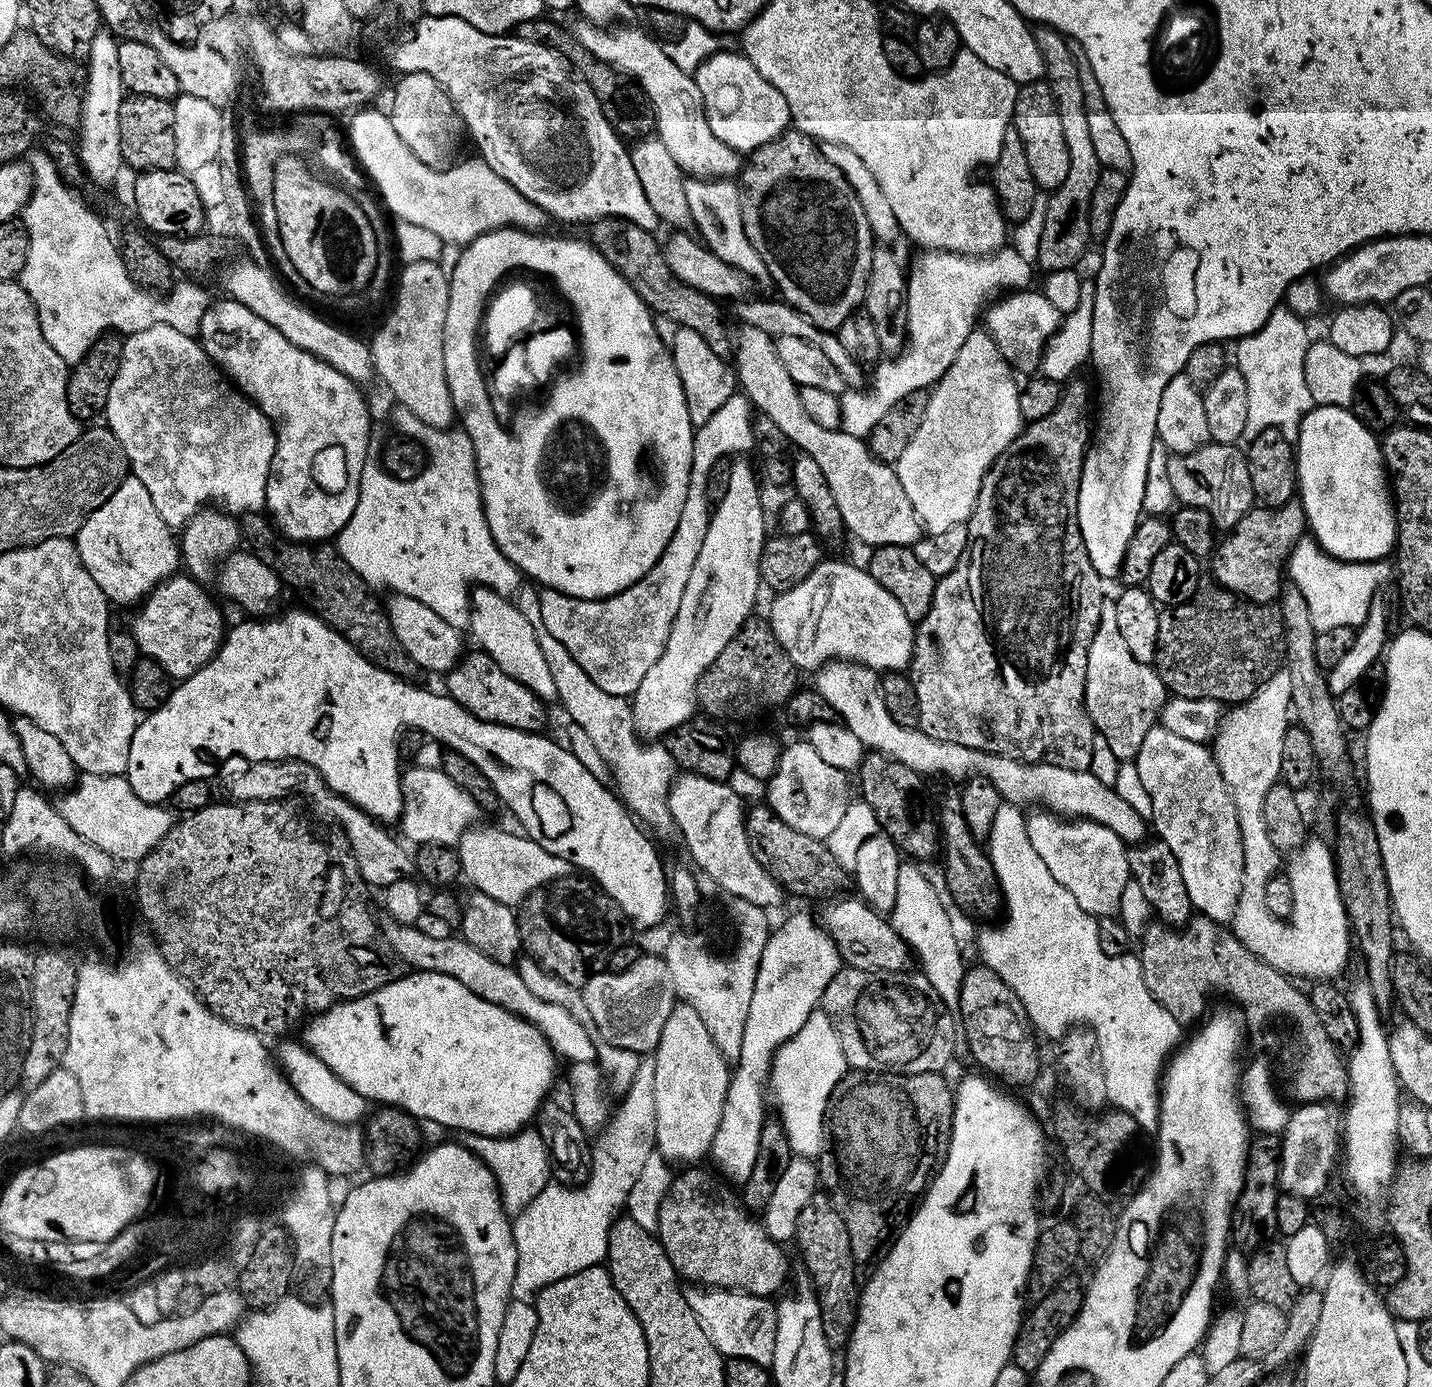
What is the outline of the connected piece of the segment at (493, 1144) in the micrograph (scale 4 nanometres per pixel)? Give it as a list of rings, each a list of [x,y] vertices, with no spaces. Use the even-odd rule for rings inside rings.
[[[521,1129],[512,1137],[489,1137],[469,1135],[466,1146],[487,1165],[495,1176],[500,1190],[504,1212],[516,1217],[525,1207],[551,1183],[552,1161],[548,1150],[535,1129]]]

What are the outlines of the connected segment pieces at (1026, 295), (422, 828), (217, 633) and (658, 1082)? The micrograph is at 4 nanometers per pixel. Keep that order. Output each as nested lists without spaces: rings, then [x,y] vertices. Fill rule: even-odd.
[[[1016,290],[1005,300],[1000,300],[992,309],[989,307],[986,330],[994,338],[998,350],[1017,373],[1035,373],[1040,366],[1040,357],[1048,345],[1048,338],[1060,327],[1062,313],[1043,294],[1043,291]]]
[[[417,766],[410,767],[402,776],[404,790],[404,815],[402,825],[404,832],[413,840],[413,845],[447,844],[459,845],[460,837],[477,823],[482,816],[482,809],[476,805],[474,798],[462,790],[444,773],[443,767],[438,769],[424,769]]]
[[[173,574],[144,597],[139,607],[135,609],[136,617],[133,618],[132,624],[130,623],[130,631],[140,648],[141,657],[153,660],[162,666],[162,670],[173,681],[179,682],[193,676],[199,668],[206,666],[206,662],[210,662],[216,656],[217,650],[224,642],[226,635],[224,616],[220,613],[219,606],[212,601],[211,594],[205,590],[206,588],[192,576]]]
[[[677,1003],[670,1010],[670,1018],[666,1018],[666,1026],[662,1026],[660,1044],[654,1049],[656,1069],[654,1070],[654,1110],[656,1111],[656,1148],[669,1161],[688,1160],[684,1162],[700,1162],[709,1155],[714,1142],[714,1134],[718,1130],[718,1122],[722,1122],[722,1110],[726,1102],[726,1094],[730,1083],[730,1064],[718,1050],[718,1046],[708,1033],[702,1018],[687,1003]]]

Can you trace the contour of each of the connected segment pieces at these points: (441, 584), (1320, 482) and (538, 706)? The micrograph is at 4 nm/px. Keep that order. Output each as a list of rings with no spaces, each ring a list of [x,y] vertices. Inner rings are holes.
[[[397,407],[397,412],[393,414],[392,420],[401,428],[405,437],[411,438],[419,442],[425,453],[426,463],[422,474],[418,474],[418,478],[413,480],[397,480],[395,478],[387,478],[388,480],[380,480],[376,484],[376,488],[361,487],[358,494],[358,506],[354,506],[354,514],[350,514],[350,522],[334,537],[334,547],[340,553],[341,560],[349,564],[363,580],[373,589],[392,588],[393,593],[409,596],[418,602],[422,602],[426,606],[430,606],[430,610],[434,610],[444,620],[453,622],[462,622],[469,619],[469,599],[470,589],[473,586],[483,586],[492,588],[504,597],[511,597],[511,592],[516,592],[520,588],[520,580],[522,581],[522,573],[519,568],[515,568],[506,558],[506,554],[502,554],[502,550],[494,542],[494,538],[490,534],[490,526],[486,522],[486,514],[484,513],[484,503],[480,497],[480,479],[476,473],[476,452],[472,449],[472,439],[468,437],[467,431],[452,432],[453,430],[441,430],[432,428],[428,424],[424,424],[410,411],[408,408]]]
[[[1317,404],[1300,422],[1294,451],[1298,499],[1304,508],[1307,531],[1316,535],[1315,543],[1338,560],[1366,563],[1391,557],[1396,546],[1396,510],[1377,433],[1364,425],[1351,407]]]
[[[469,651],[463,663],[447,673],[447,695],[458,702],[465,713],[468,711],[473,721],[485,720],[523,732],[540,732],[544,724],[545,701],[540,700],[522,682],[506,674],[485,651],[475,651]]]

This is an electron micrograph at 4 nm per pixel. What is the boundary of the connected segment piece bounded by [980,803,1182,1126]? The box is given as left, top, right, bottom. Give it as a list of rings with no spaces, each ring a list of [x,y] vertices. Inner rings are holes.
[[[1005,803],[998,810],[994,826],[986,837],[986,855],[996,871],[1002,908],[1005,913],[1008,911],[1008,917],[1001,928],[981,930],[983,967],[994,970],[998,978],[1018,994],[1033,1029],[1041,1037],[1049,1036],[1059,1041],[1077,1025],[1087,1026],[1095,1032],[1100,1053],[1104,1055],[1104,1073],[1111,1099],[1120,1100],[1119,1107],[1133,1116],[1137,1125],[1151,1125],[1158,1116],[1158,1085],[1162,1080],[1162,1069],[1181,1043],[1182,1025],[1152,997],[1144,985],[1140,961],[1135,955],[1111,956],[1100,945],[1097,917],[1084,912],[1082,906],[1074,902],[1074,894],[1070,894],[1070,890],[1066,890],[1066,886],[1046,870],[1046,862],[1042,862],[1042,858],[1038,858],[1038,850],[1030,846],[1026,816],[1020,812],[1023,811],[1017,805]]]

